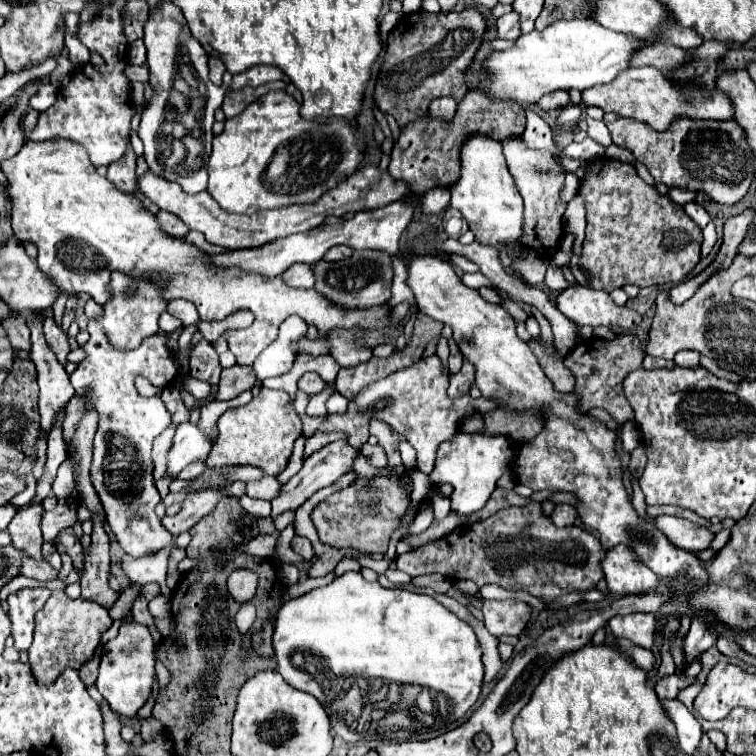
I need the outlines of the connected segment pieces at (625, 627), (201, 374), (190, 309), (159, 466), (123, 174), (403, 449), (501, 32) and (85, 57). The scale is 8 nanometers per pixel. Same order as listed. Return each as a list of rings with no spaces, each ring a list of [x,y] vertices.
[[[629,613],[629,615],[615,615],[609,619],[609,627],[615,637],[629,639],[645,649],[651,649],[653,645],[655,625],[657,619],[651,613]]]
[[[205,339],[199,341],[191,351],[191,375],[195,379],[207,381],[209,385],[219,383],[219,375],[221,375],[219,355],[217,355],[215,347]]]
[[[175,299],[175,301],[169,303],[167,311],[169,311],[173,317],[181,319],[185,327],[187,327],[187,325],[195,325],[195,323],[199,323],[199,313],[197,313],[197,309],[195,309],[195,305],[193,305],[191,301]]]
[[[169,425],[153,443],[153,463],[155,463],[155,471],[153,471],[153,477],[159,479],[165,475],[167,471],[167,453],[169,449],[173,447],[173,437],[175,437],[175,431],[177,427],[175,425]]]
[[[129,147],[129,153],[121,161],[109,165],[107,179],[117,189],[121,189],[125,193],[135,193],[135,189],[137,189],[137,183],[135,183],[137,175],[135,175],[135,153],[133,153],[131,147]]]
[[[405,439],[401,440],[399,451],[404,467],[416,461],[416,451]]]
[[[511,11],[511,13],[503,15],[503,17],[499,17],[499,19],[497,19],[497,23],[495,23],[495,31],[497,31],[497,37],[499,37],[499,39],[515,41],[515,37],[517,37],[517,35],[521,35],[517,13],[513,13],[513,11]]]
[[[65,27],[65,44],[69,52],[69,59],[75,65],[85,65],[90,62],[89,49],[72,35],[67,27]]]

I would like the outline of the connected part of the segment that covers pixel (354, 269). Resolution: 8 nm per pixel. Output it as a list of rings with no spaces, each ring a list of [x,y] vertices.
[[[371,249],[355,251],[353,257],[337,263],[321,259],[319,263],[313,265],[313,273],[315,273],[313,289],[343,309],[379,307],[391,297],[393,269],[387,251],[371,251]]]

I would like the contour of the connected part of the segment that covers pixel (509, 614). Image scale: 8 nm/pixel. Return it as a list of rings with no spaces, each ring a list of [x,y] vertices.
[[[483,599],[481,613],[483,623],[491,635],[495,637],[521,635],[531,617],[531,605],[517,599],[505,599],[505,601]]]

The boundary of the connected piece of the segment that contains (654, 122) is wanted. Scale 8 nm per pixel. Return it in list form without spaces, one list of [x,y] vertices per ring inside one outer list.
[[[653,67],[625,69],[609,85],[595,85],[593,89],[581,91],[581,101],[583,105],[595,105],[601,107],[603,111],[613,111],[621,117],[643,121],[651,125],[655,131],[665,131],[669,123],[679,115],[687,115],[691,119],[731,119],[733,115],[729,99],[725,99],[723,93],[681,89],[677,83],[669,81],[663,75],[663,71],[657,71]]]

